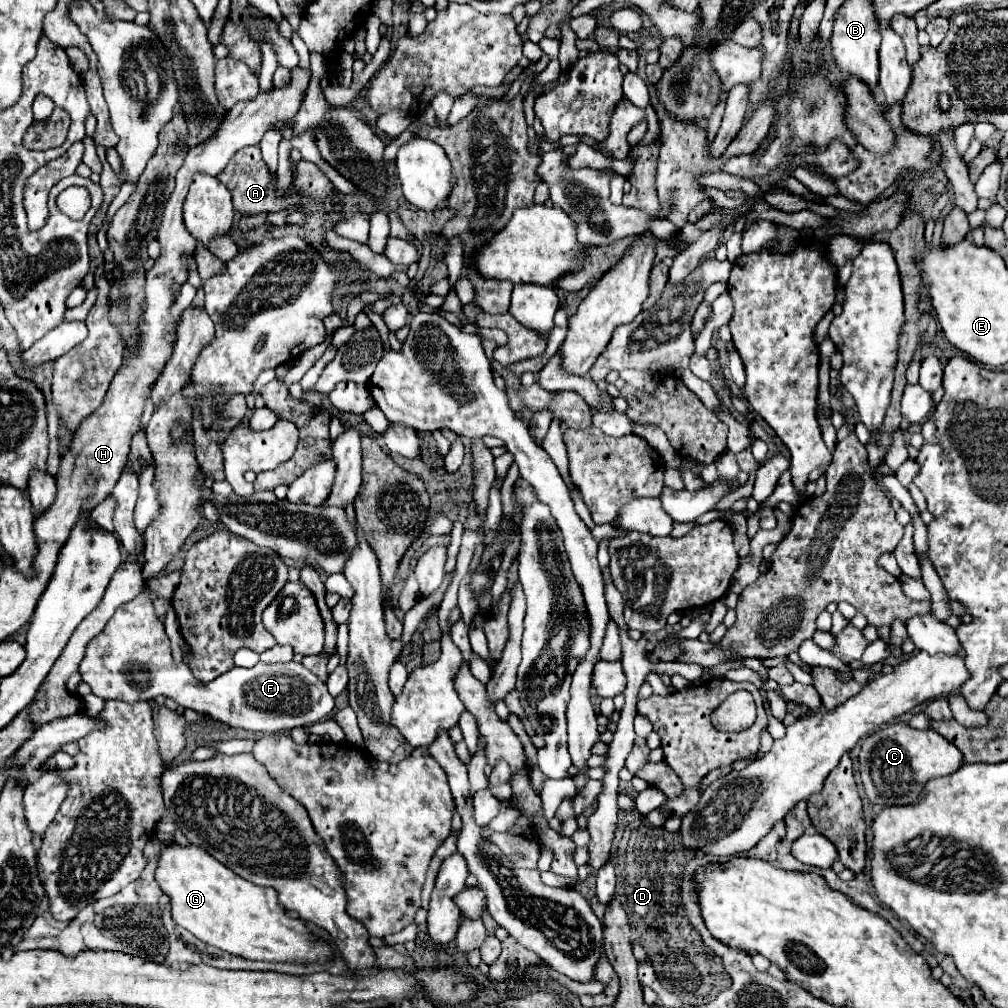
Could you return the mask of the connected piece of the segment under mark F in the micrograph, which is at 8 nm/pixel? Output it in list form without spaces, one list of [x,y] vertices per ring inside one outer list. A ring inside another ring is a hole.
[[[178,570],[148,580],[136,600],[122,604],[108,620],[106,628],[90,640],[80,664],[80,674],[92,688],[92,694],[102,700],[124,700],[126,704],[166,696],[182,708],[208,714],[232,728],[244,728],[256,734],[290,732],[296,726],[314,724],[332,714],[334,698],[328,694],[326,684],[294,660],[288,664],[258,662],[254,668],[232,668],[208,684],[196,682],[188,664],[174,662],[164,622],[160,622],[154,612],[154,598],[170,600],[178,580]]]

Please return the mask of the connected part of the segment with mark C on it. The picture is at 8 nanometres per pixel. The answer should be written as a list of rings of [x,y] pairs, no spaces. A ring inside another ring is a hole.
[[[888,724],[862,740],[858,762],[868,800],[876,806],[902,806],[914,804],[928,780],[956,772],[962,766],[962,752],[932,730],[914,730],[908,724]]]

